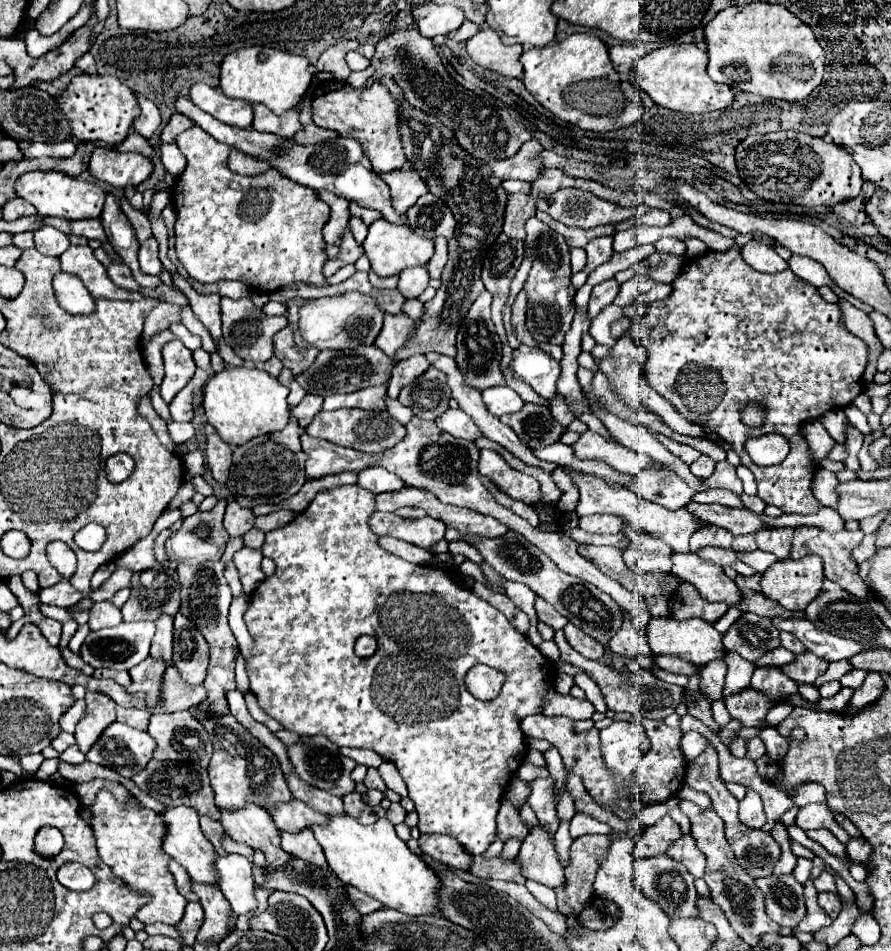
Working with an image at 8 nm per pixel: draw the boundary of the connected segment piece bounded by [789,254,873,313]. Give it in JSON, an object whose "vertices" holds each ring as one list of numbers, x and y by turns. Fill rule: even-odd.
{"vertices":[[793,254,791,260,789,260,789,268,795,272,795,275,799,276,805,282,820,288,822,286,830,287,840,299,845,299,856,308,870,313,873,308,855,297,851,296,847,292,840,289,828,276,825,268,817,261,808,258,806,256,800,256]]}

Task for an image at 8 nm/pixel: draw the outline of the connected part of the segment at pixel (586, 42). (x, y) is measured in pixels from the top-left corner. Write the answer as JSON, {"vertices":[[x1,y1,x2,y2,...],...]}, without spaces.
{"vertices":[[571,34,561,42,525,50,521,64,525,68,523,84,533,98,555,116,583,130,619,130,635,124,643,114,639,90,631,82,621,82,611,66,607,46,593,34]]}

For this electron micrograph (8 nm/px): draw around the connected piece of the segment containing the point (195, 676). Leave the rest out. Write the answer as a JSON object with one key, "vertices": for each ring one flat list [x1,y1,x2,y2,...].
{"vertices":[[175,616,173,666,189,684,201,684,209,666,209,644,187,616]]}

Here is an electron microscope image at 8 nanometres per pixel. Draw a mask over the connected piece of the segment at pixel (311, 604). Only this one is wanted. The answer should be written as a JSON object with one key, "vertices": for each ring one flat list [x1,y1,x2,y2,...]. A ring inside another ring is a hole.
{"vertices":[[357,484,353,486,337,486,331,490,319,492,309,508,301,514,295,516,293,522,287,526,281,526,277,530,267,532,265,544,263,544,263,556,269,556,275,560,277,570,273,576,265,578,255,594,251,594,249,608,245,612,245,624,255,640,255,652,253,658,247,662,247,674,251,680,251,692,257,696,259,706,273,716,277,722,285,726,285,730,291,730,295,734,305,734,305,736,315,736,323,734,337,746,349,746,349,748,369,748,375,750,383,760,389,760,397,766,401,772,407,788,409,788,409,798,415,802,417,814,419,814,419,830,421,834,447,834,455,838,469,854,483,854,491,842,497,838,497,812,501,806,501,798,515,776,517,768,525,760,525,736,519,728,519,722,529,716,529,714,539,714,541,712,541,702,545,696,547,684,553,680,553,664,545,660,539,650,523,636,519,634,511,622,489,602,483,598,475,596,471,590,459,586,457,576,453,570,443,568,443,566,429,566,429,564,411,564,407,560,401,560,399,556,383,550,379,546,379,538,375,532,371,532,371,526,367,524,367,518,375,512,375,494,359,488],[361,634,375,636,379,642,379,648,373,656,369,658,359,658,353,654,353,644],[475,664,487,664,491,668,497,668,507,676,507,682,501,690,501,694,493,700,483,701,471,696,471,692,465,686,465,674,475,666]]}

